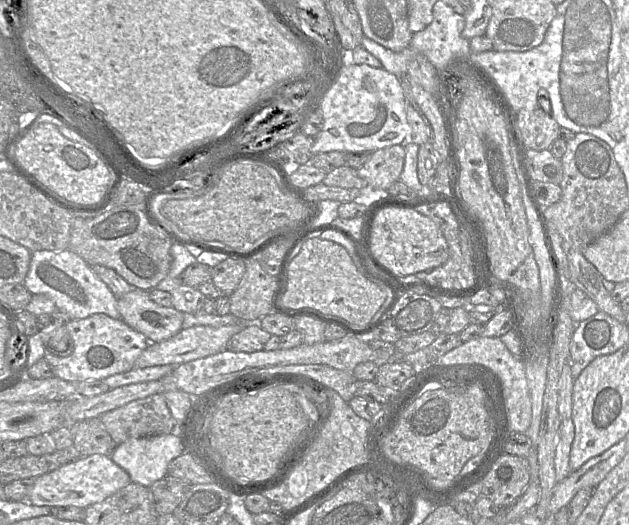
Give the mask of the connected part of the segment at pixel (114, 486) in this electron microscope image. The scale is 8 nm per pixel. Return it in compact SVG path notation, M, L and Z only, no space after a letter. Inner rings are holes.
M101 454L81 456L54 471L37 477L27 501L36 506L75 506L86 509L105 500L131 482L129 474L111 457Z

